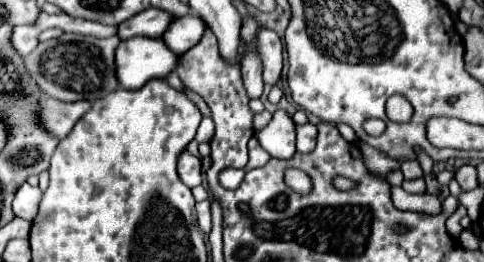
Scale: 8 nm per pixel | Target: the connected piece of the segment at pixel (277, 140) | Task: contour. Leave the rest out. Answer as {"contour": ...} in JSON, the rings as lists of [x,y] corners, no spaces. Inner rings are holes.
{"contour":[[[275,111],[271,123],[255,133],[261,147],[275,159],[291,159],[295,155],[295,123],[285,111]]]}

